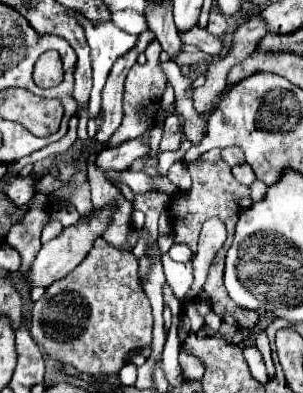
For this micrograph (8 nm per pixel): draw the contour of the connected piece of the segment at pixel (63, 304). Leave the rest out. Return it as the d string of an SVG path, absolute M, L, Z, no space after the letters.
M103 237L93 241L91 251L81 261L81 265L69 273L65 279L59 279L47 287L45 295L33 307L31 319L31 337L45 347L45 351L59 363L71 363L83 373L97 375L115 375L125 365L125 359L131 351L151 345L153 315L149 299L139 281L139 263L133 253L123 253Z

